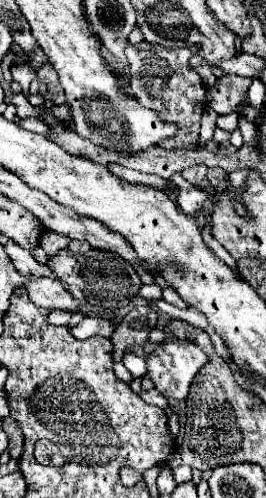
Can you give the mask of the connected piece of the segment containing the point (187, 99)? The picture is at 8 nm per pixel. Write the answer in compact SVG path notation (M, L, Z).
M134 45L126 47L126 57L130 65L130 89L132 95L148 109L156 109L164 121L178 127L176 137L160 141L162 149L192 149L198 141L200 117L204 113L206 87L200 75L190 67L190 57L198 53L198 47L188 49L164 49L158 45L148 45L146 51L140 51Z

